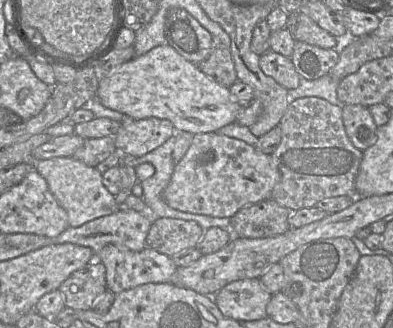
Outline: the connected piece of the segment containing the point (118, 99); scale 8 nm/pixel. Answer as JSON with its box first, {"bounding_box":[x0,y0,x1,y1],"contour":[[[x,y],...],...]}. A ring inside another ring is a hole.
{"bounding_box":[96,42,241,135],"contour":[[[167,42],[115,68],[99,82],[96,96],[105,107],[131,119],[167,119],[176,132],[194,135],[216,132],[234,123],[241,108],[229,88],[204,74]]]}

